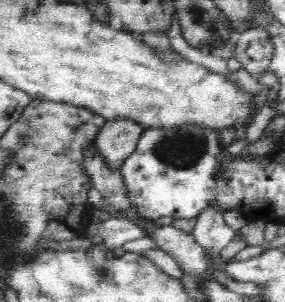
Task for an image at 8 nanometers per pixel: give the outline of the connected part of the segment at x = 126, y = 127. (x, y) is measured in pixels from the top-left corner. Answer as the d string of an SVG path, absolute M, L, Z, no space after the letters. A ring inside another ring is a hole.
M117 118L117 120L102 120L103 126L100 128L94 142L97 145L99 155L103 157L106 164L112 166L114 170L120 170L127 160L127 157L136 149L141 134L144 129L130 118Z

